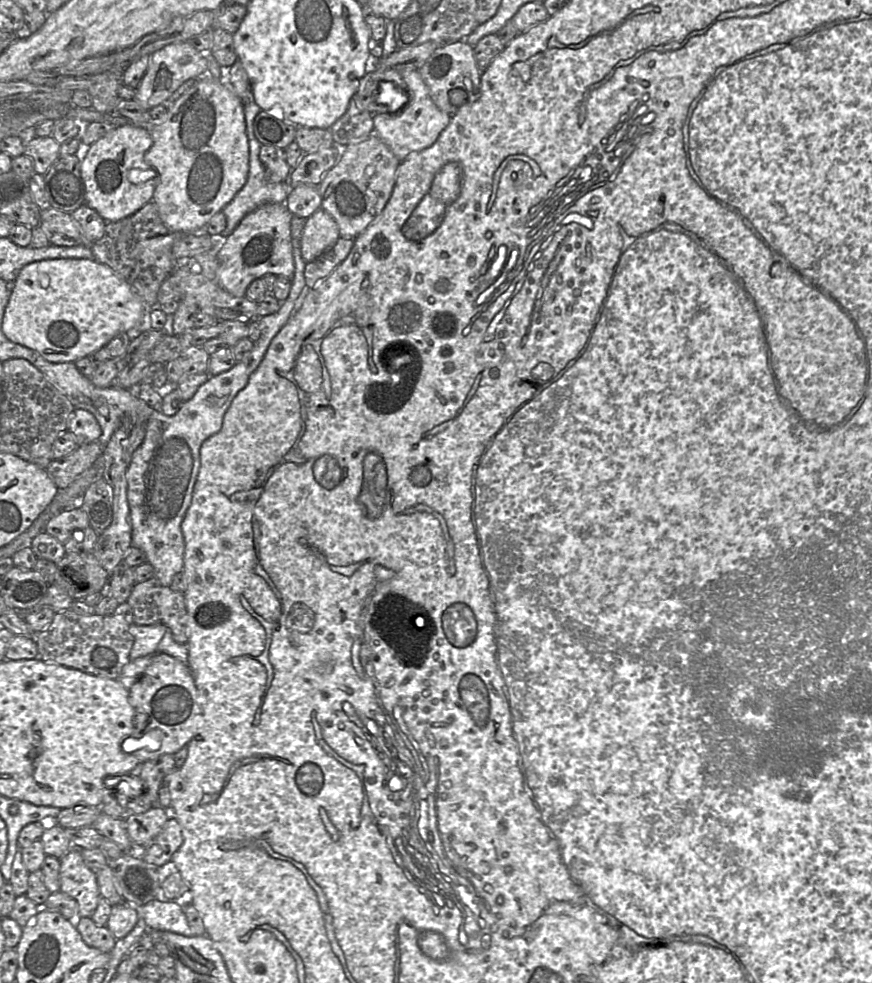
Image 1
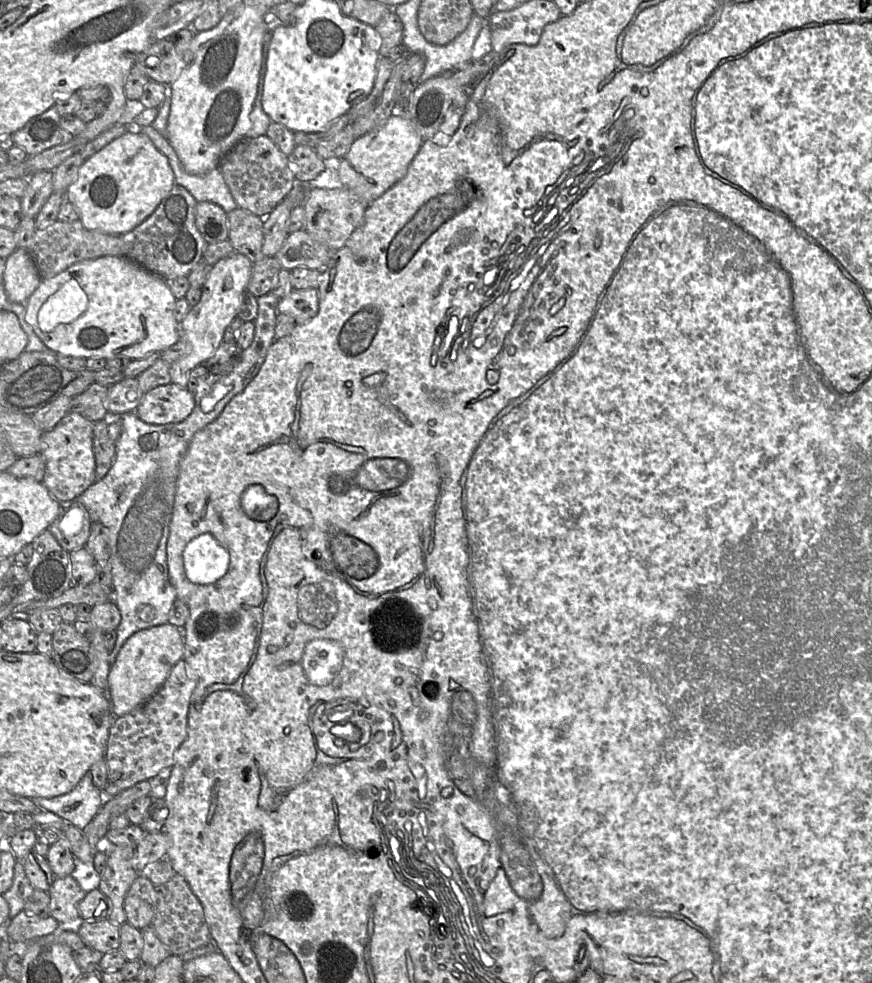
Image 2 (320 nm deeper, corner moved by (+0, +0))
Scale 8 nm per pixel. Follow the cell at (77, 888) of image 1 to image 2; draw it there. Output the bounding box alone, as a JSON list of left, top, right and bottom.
[49,876,86,926]

